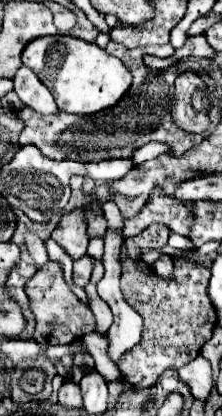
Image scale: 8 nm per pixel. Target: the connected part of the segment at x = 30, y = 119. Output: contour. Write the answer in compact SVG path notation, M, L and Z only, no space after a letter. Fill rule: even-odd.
M109 41L107 45L107 53L115 55L121 59L123 55L123 63L127 65L127 69L133 71L135 81L139 81L141 85L133 85L127 93L135 95L135 101L119 101L117 105L109 107L109 111L99 111L97 115L71 115L71 113L59 113L59 115L37 115L35 111L29 111L29 107L23 107L19 111L19 117L25 121L25 129L21 131L19 143L21 145L37 145L41 149L43 155L47 155L49 159L71 159L71 161L79 161L79 163L99 163L105 159L131 159L131 155L135 153L135 149L143 147L149 141L159 141L169 145L169 155L177 157L183 155L185 151L189 151L191 147L201 143L201 135L191 135L183 129L179 129L173 121L171 121L171 105L169 105L169 97L173 99L173 85L167 79L173 79L173 71L157 71L157 69L149 69L145 83L143 83L143 71L147 69L143 65L143 55L147 47L137 47L137 49L127 49L121 43ZM157 83L165 83L165 91L169 89L169 97L163 99L163 89L161 89L161 99L157 103L147 103L147 95L145 95L145 85L147 87L157 87Z

